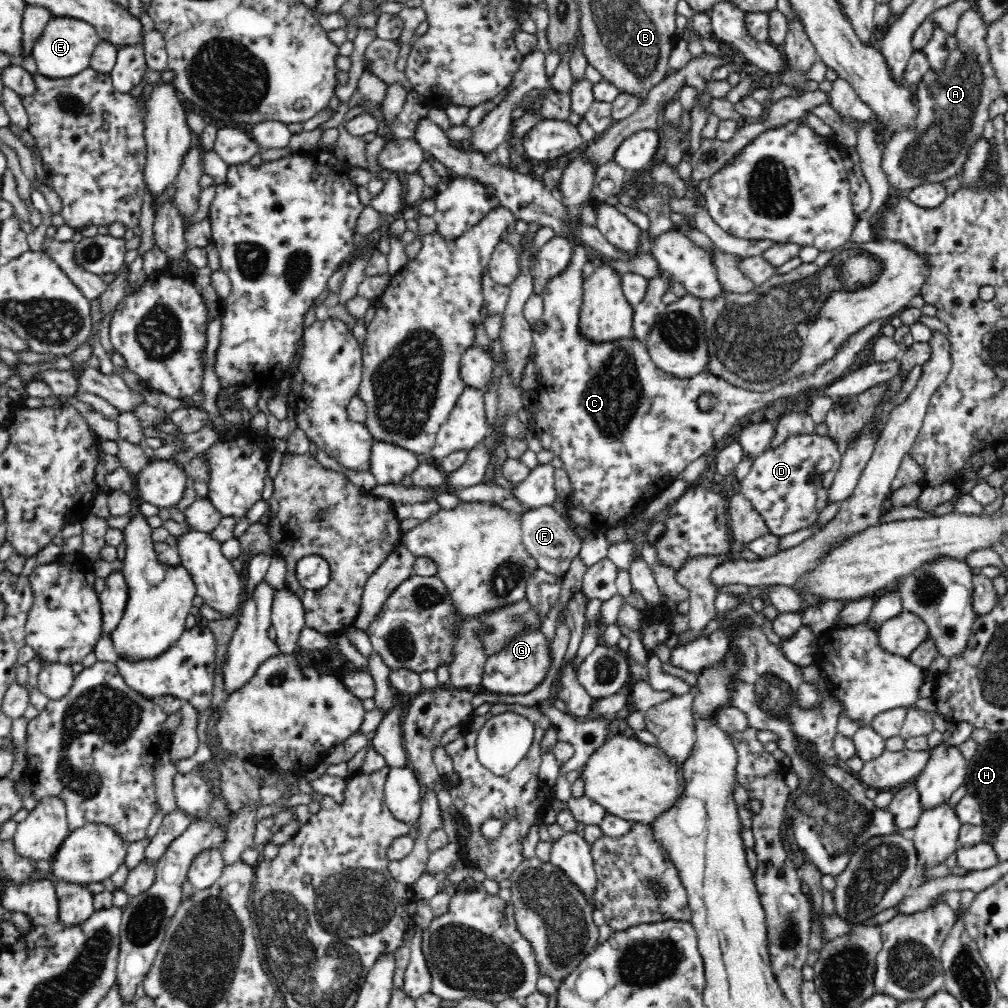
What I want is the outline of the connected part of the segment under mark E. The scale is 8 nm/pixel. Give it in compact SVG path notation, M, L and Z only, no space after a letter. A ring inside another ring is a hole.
M53 16L44 27L40 38L34 42L31 56L34 57L38 72L48 79L62 79L75 76L90 67L92 53L101 41L97 30L84 20L66 16Z

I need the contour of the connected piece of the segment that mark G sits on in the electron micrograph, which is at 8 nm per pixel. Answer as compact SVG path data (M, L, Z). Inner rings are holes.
M527 600L490 612L482 618L482 623L491 626L493 631L483 638L483 647L489 657L485 662L480 689L498 694L528 694L542 684L552 657L546 637L540 631L541 618Z

